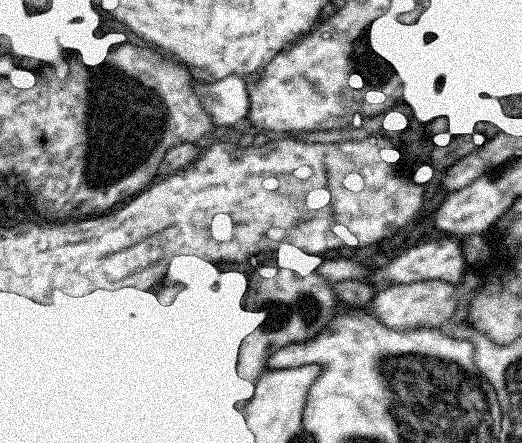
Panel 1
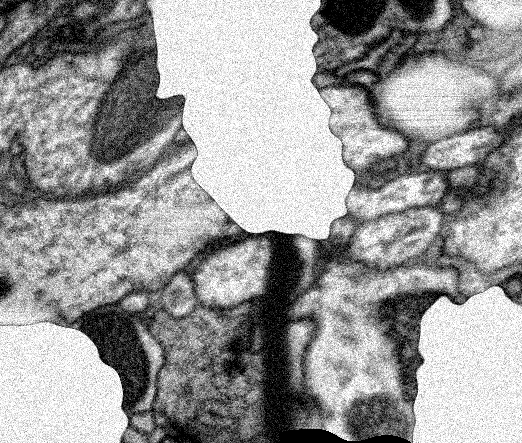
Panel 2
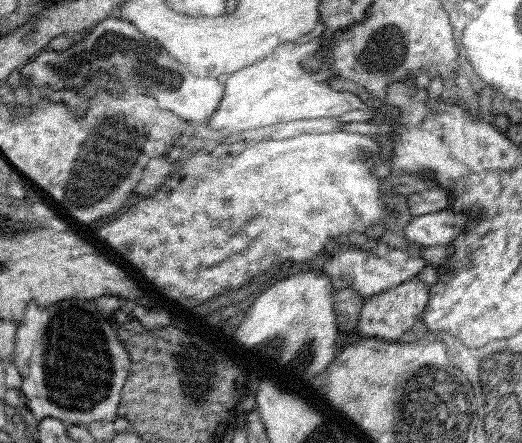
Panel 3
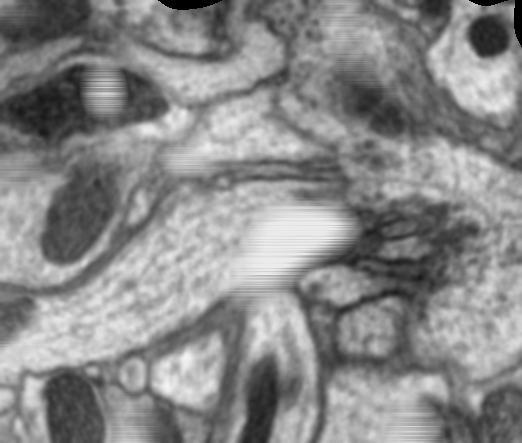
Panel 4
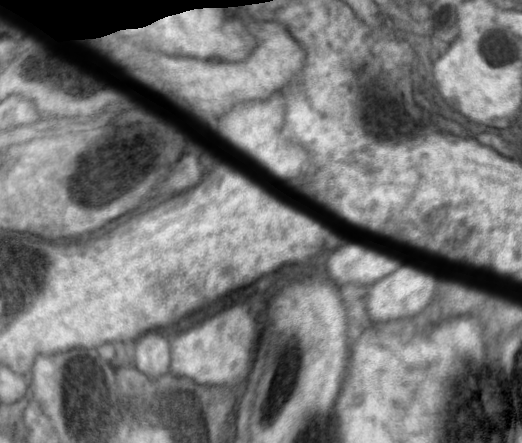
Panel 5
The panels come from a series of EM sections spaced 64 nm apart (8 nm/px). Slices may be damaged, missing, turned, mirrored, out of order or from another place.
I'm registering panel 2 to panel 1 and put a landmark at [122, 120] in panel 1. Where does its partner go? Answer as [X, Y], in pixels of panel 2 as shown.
[144, 85]

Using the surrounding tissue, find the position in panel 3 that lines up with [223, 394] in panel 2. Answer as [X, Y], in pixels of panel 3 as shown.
[188, 405]

